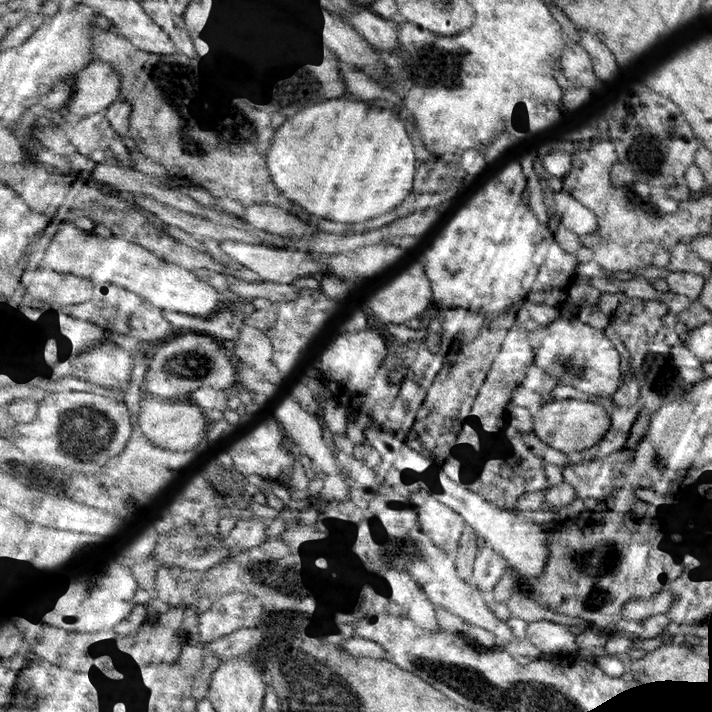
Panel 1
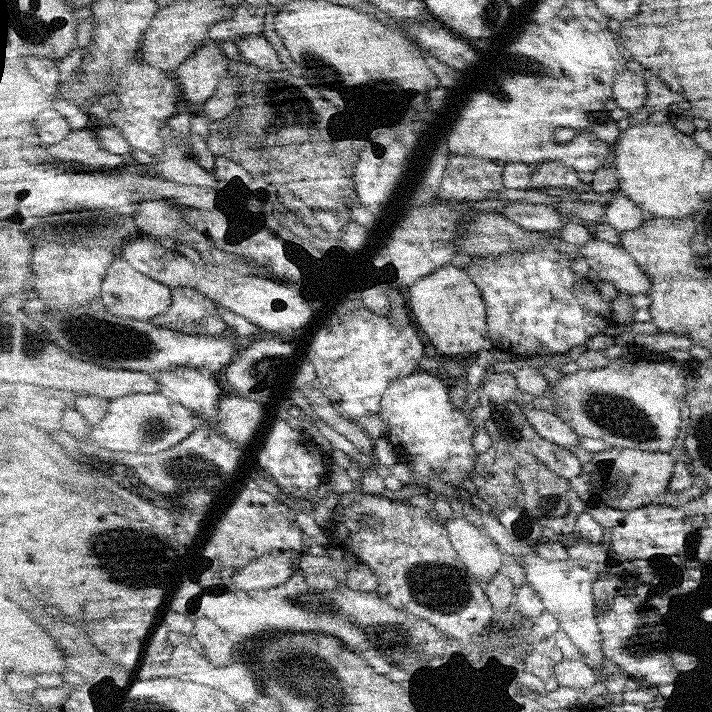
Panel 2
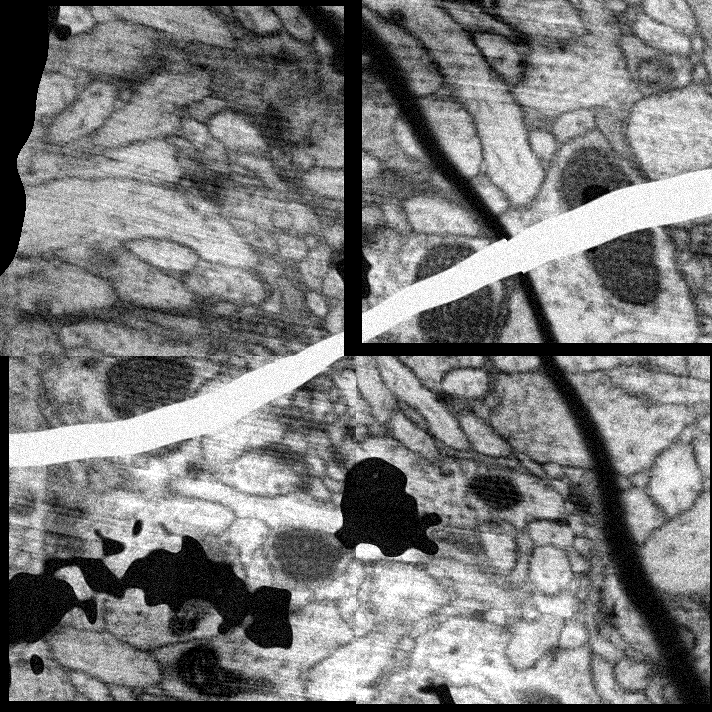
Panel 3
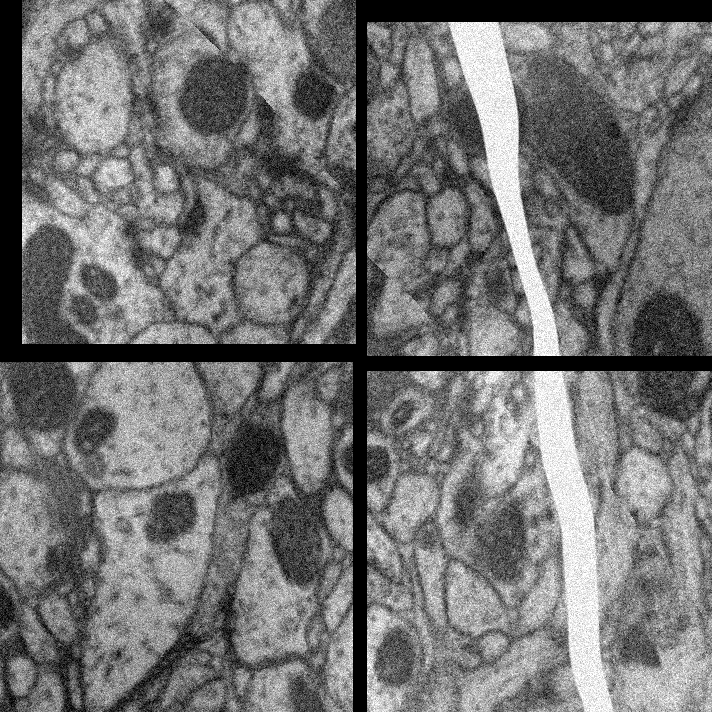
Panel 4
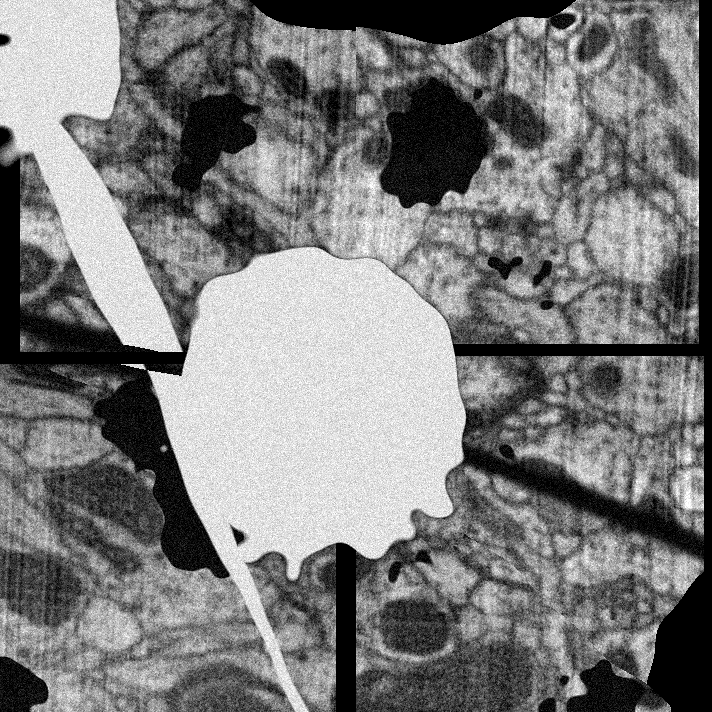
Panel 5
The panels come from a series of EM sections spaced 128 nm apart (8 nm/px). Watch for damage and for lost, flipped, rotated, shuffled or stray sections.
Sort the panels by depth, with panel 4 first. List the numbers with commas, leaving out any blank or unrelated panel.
4, 5, 2, 1, 3

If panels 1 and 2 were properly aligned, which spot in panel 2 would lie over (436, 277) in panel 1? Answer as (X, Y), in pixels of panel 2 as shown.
(494, 319)

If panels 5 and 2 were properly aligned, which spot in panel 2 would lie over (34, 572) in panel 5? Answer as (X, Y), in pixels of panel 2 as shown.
(117, 542)

